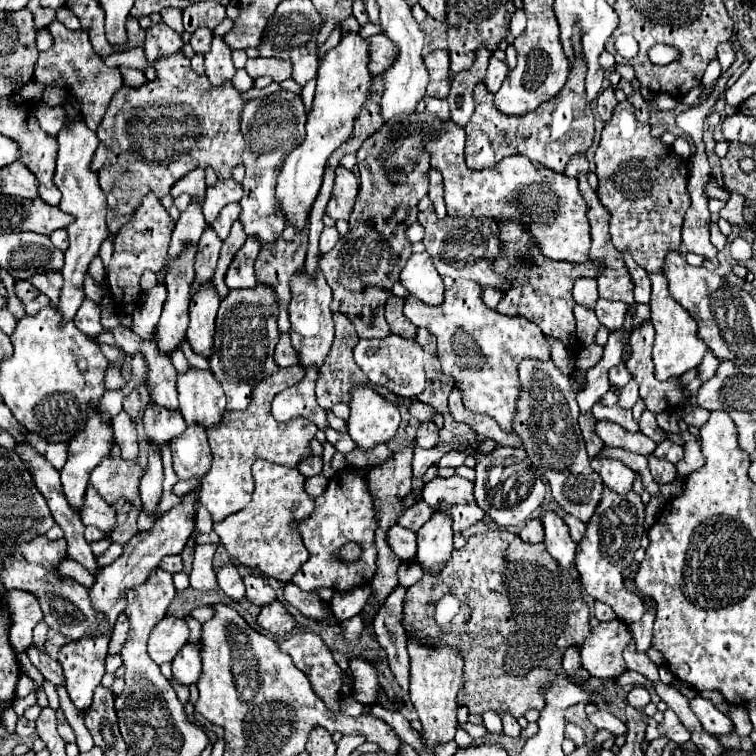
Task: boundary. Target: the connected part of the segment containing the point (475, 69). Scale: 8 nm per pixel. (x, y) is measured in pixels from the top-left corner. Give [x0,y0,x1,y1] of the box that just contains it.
[447,49,491,125]

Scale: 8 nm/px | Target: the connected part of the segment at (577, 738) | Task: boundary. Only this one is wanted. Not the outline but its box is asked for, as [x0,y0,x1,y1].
[565,723,585,747]

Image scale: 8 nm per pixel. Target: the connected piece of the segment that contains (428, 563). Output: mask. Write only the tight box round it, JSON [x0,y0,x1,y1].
[417,513,453,575]

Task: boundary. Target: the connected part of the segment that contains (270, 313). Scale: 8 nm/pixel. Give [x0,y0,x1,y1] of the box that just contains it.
[209,285,279,411]

